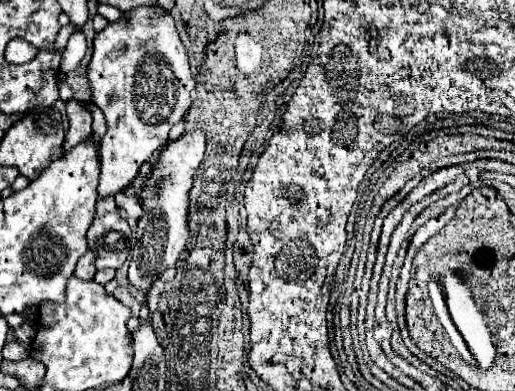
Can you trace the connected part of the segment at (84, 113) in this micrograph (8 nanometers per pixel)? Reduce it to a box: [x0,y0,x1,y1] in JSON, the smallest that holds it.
[65,98,93,152]

